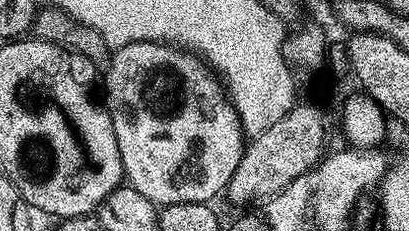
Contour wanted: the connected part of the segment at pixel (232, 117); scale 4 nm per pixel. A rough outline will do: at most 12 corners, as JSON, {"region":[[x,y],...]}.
{"region":[[168,42],[112,51],[128,185],[212,203],[245,153],[221,79]]}

